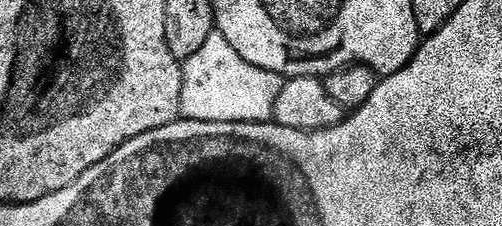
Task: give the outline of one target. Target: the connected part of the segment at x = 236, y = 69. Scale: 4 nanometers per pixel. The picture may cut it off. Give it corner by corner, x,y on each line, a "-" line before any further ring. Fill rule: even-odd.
218,30
209,34
205,46
197,54
182,61
183,86
181,90
180,115
186,120
217,121
237,123
268,123
272,118
273,106
276,105
277,95
283,89
285,80
269,70
261,70
261,66
253,66
253,62
245,62
229,42
225,42

